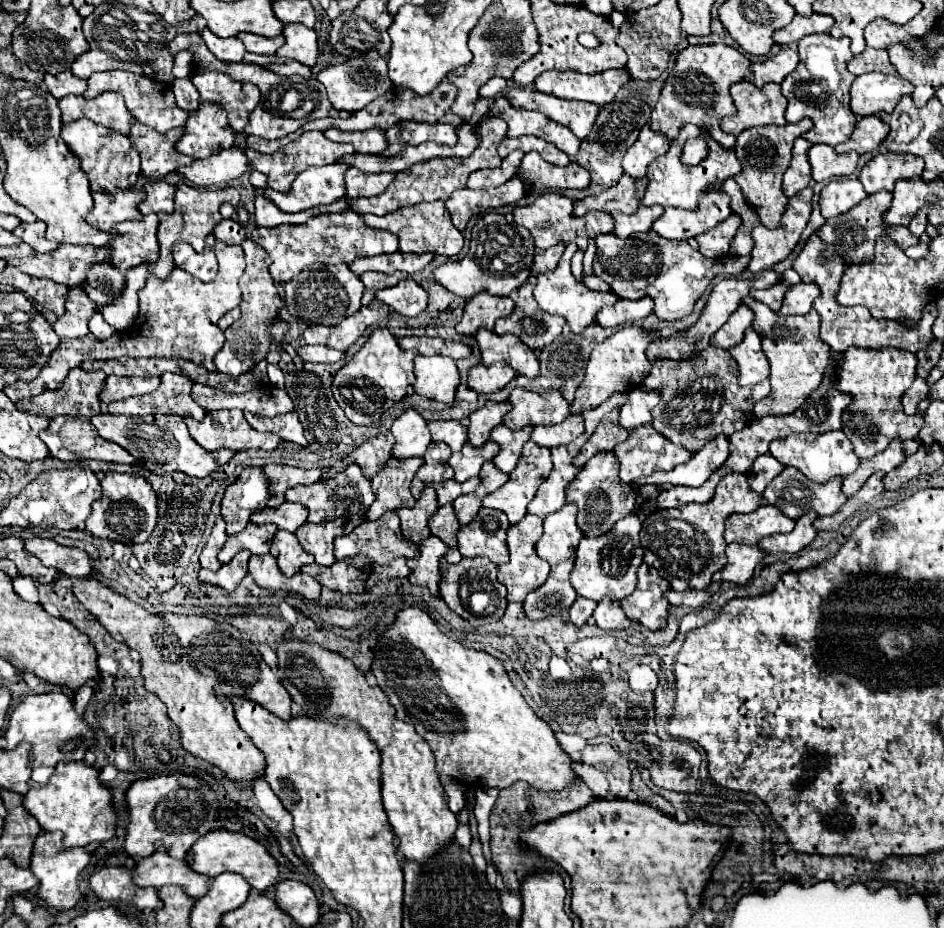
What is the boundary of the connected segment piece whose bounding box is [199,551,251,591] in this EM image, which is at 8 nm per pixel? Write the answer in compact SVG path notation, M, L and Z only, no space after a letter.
M239 551L227 565L223 565L217 573L209 571L209 569L201 569L199 571L199 579L203 583L211 583L211 585L219 585L227 591L235 591L235 587L241 583L241 579L247 575L247 561L249 561L251 553L249 551Z

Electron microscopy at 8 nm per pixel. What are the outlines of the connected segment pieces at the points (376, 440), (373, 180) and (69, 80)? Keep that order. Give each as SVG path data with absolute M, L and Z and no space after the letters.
M389 431L361 443L361 459L357 459L357 465L363 469L367 479L373 479L373 475L377 475L377 471L385 467L385 461L391 457L393 445L395 439Z
M351 167L345 173L345 185L347 185L347 197L373 197L387 189L387 185L393 181L395 173L365 173Z
M69 69L61 71L59 75L45 75L45 85L49 89L49 93L55 97L55 99L61 99L65 95L83 95L85 93L85 87L87 87L87 81L83 79L77 79Z

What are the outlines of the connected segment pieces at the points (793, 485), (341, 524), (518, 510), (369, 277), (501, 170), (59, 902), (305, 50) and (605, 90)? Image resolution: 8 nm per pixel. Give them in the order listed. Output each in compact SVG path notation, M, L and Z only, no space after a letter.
M785 467L781 471L781 475L777 475L769 487L763 493L765 501L779 507L785 515L789 515L791 519L799 519L801 515L805 515L807 511L817 511L819 515L833 515L839 511L839 507L847 501L847 497L841 491L841 477L833 477L827 483L813 483L809 481L801 471L797 471L795 467Z
M343 515L341 519L329 523L303 523L295 535L307 553L315 555L315 561L321 565L329 565L335 561L333 557L333 539L339 535L351 533L357 525L365 521L365 515Z
M527 441L525 447L523 447L523 453L521 453L521 459L517 463L517 467L509 473L509 481L499 487L495 493L491 493L489 497L483 499L483 507L491 507L491 509L499 509L503 511L507 517L509 517L509 523L517 523L525 517L527 513L527 505L529 501L535 497L535 491L537 487L549 477L549 471L553 469L553 463L551 463L551 453L547 447L541 447L533 441Z
M401 271L397 273L391 273L391 275L383 275L383 273L363 273L361 275L361 281L365 285L365 293L363 293L363 305L369 305L373 301L373 295L375 291L379 289L387 289L387 287L393 287L395 283L399 283L401 279L407 279L407 275L403 275Z
M513 151L511 155L507 155L503 159L503 163L495 169L481 169L481 171L475 171L473 175L469 175L469 181L467 181L467 187L469 189L487 189L487 187L499 187L503 185L505 181L509 181L517 167L521 165L521 159L523 159L523 151Z
M41 833L35 841L35 849L33 849L33 857L31 857L31 871L33 875L41 881L39 887L39 897L45 901L47 907L55 907L57 911L65 911L65 909L73 909L81 897L77 879L79 873L89 865L91 861L91 851L85 847L65 847L61 843L61 833Z
M293 23L293 25L285 25L283 35L287 41L277 51L277 55L279 57L291 57L291 59L297 59L299 63L305 63L307 67L313 67L315 59L319 55L315 31L305 27L305 25Z
M625 69L601 71L601 75L577 75L577 71L545 71L535 79L535 89L559 99L579 99L595 105L607 105L629 81Z

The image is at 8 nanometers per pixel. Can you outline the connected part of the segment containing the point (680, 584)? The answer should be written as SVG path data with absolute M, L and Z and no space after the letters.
M729 473L719 481L717 493L709 503L659 509L653 515L647 515L641 529L645 563L655 567L675 591L709 587L713 573L725 567L725 519L733 513L751 513L761 505L761 501L763 497L749 487L743 473Z

